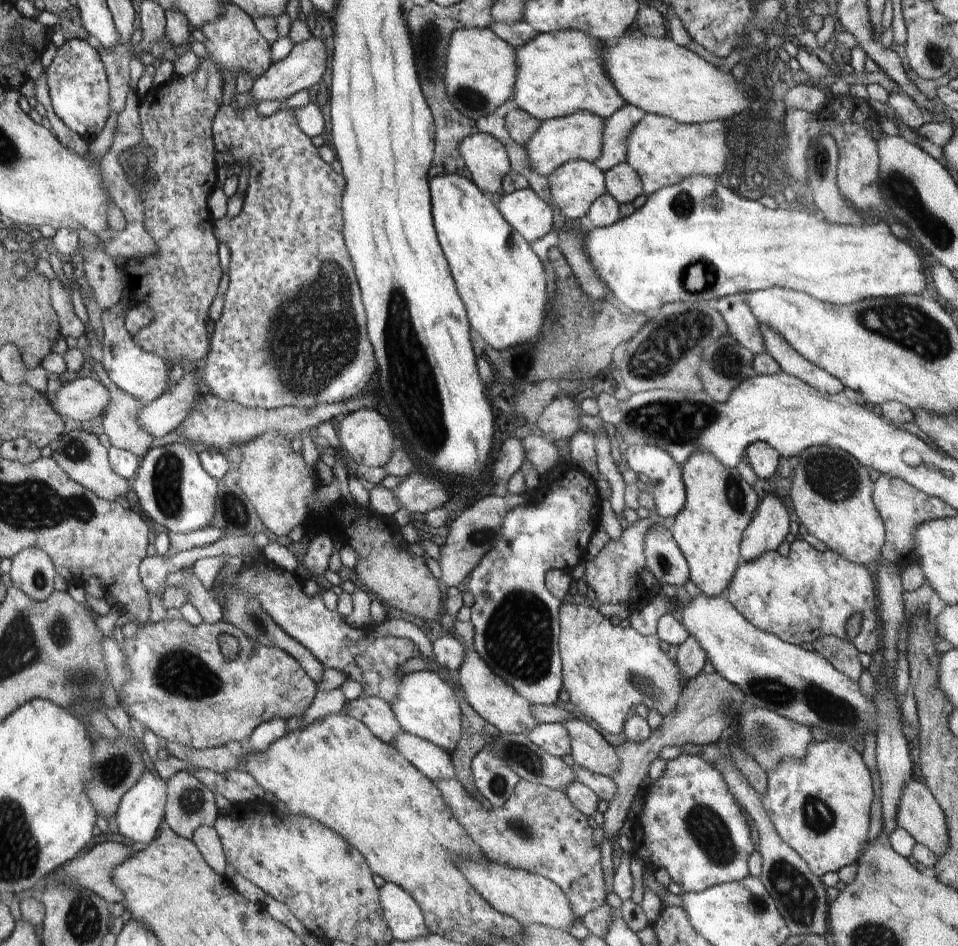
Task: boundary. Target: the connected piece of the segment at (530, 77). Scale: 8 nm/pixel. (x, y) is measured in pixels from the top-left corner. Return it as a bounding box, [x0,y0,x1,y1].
[513,31,627,121]

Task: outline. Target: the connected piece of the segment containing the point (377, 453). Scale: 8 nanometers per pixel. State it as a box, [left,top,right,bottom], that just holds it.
[336,407,394,467]

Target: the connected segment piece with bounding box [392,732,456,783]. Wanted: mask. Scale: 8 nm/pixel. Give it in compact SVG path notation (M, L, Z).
M403 732L395 738L392 746L433 783L456 776L450 753L423 738Z

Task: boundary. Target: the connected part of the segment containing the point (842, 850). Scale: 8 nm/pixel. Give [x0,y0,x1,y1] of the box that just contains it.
[761,736,872,877]

